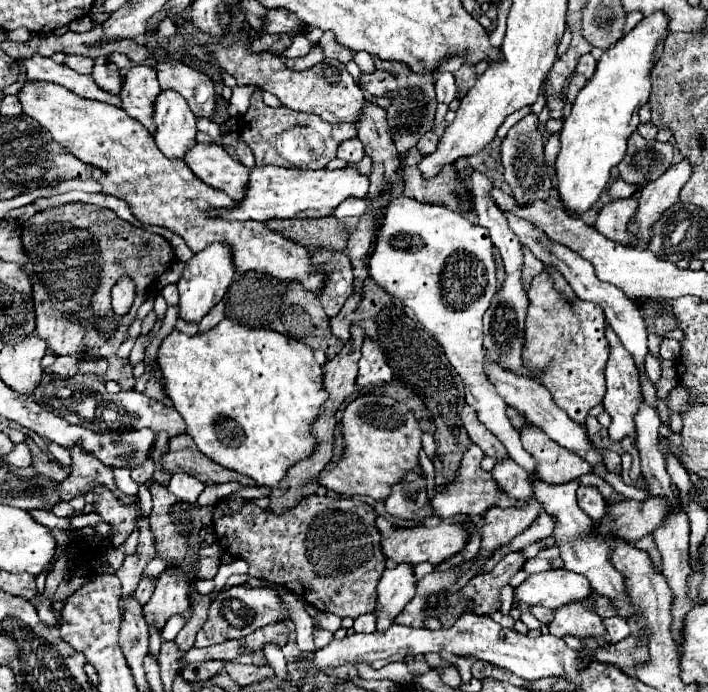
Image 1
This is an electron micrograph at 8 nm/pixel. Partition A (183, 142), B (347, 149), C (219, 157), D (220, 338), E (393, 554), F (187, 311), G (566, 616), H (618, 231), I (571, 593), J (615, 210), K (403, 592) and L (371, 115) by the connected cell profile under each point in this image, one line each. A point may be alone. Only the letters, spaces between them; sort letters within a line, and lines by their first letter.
A
B
C
D
E
F
G
H J
I
K
L

